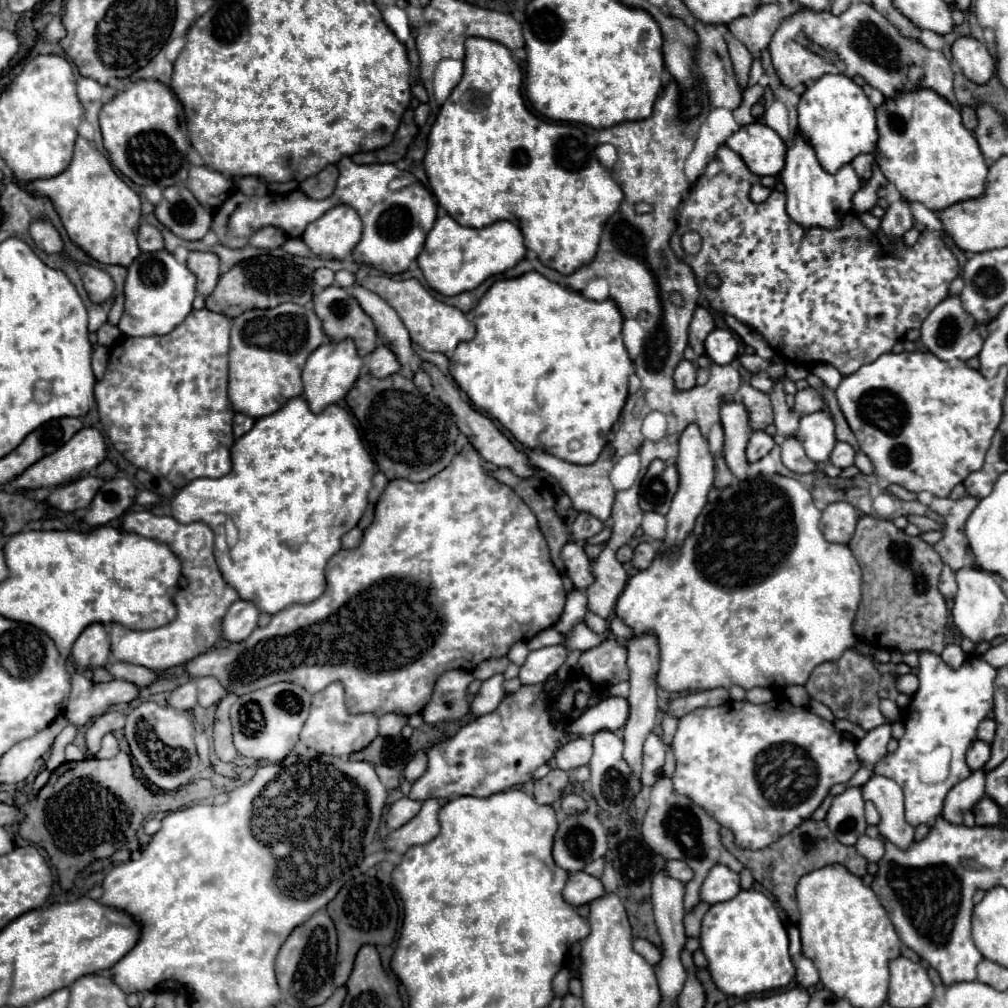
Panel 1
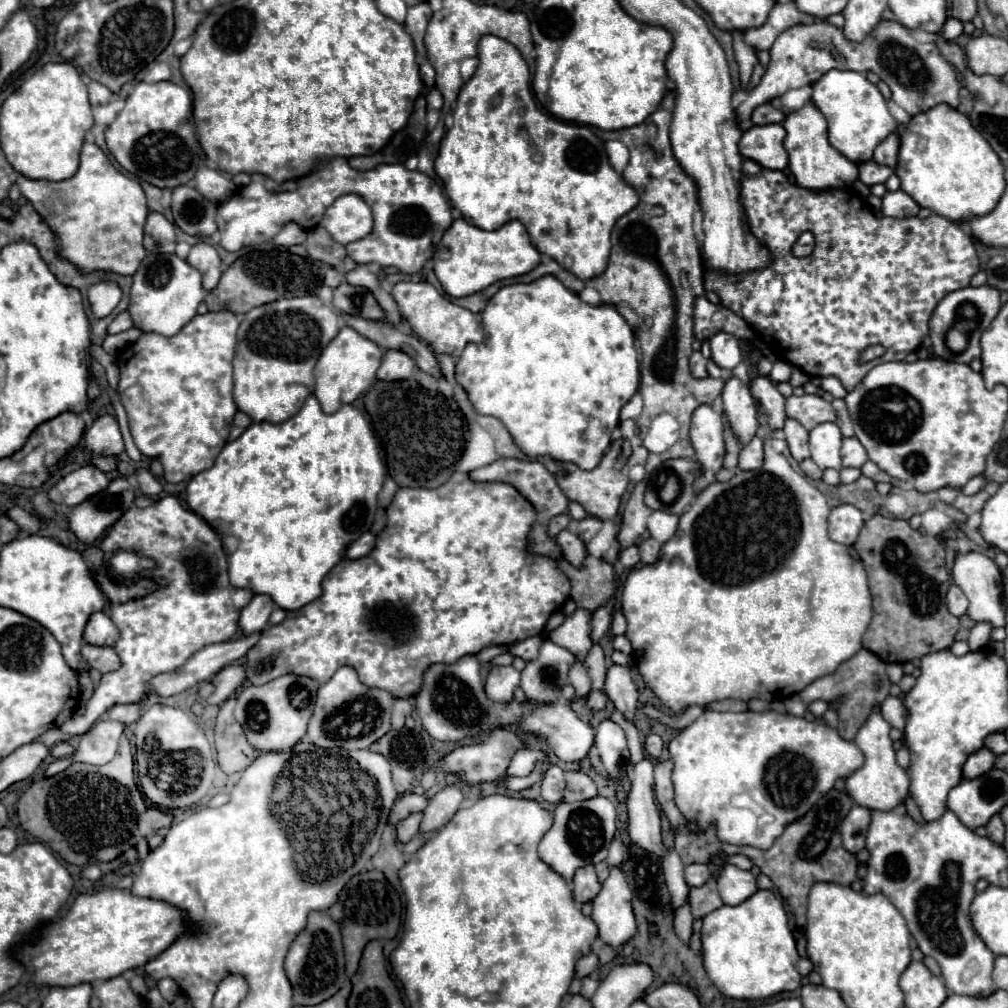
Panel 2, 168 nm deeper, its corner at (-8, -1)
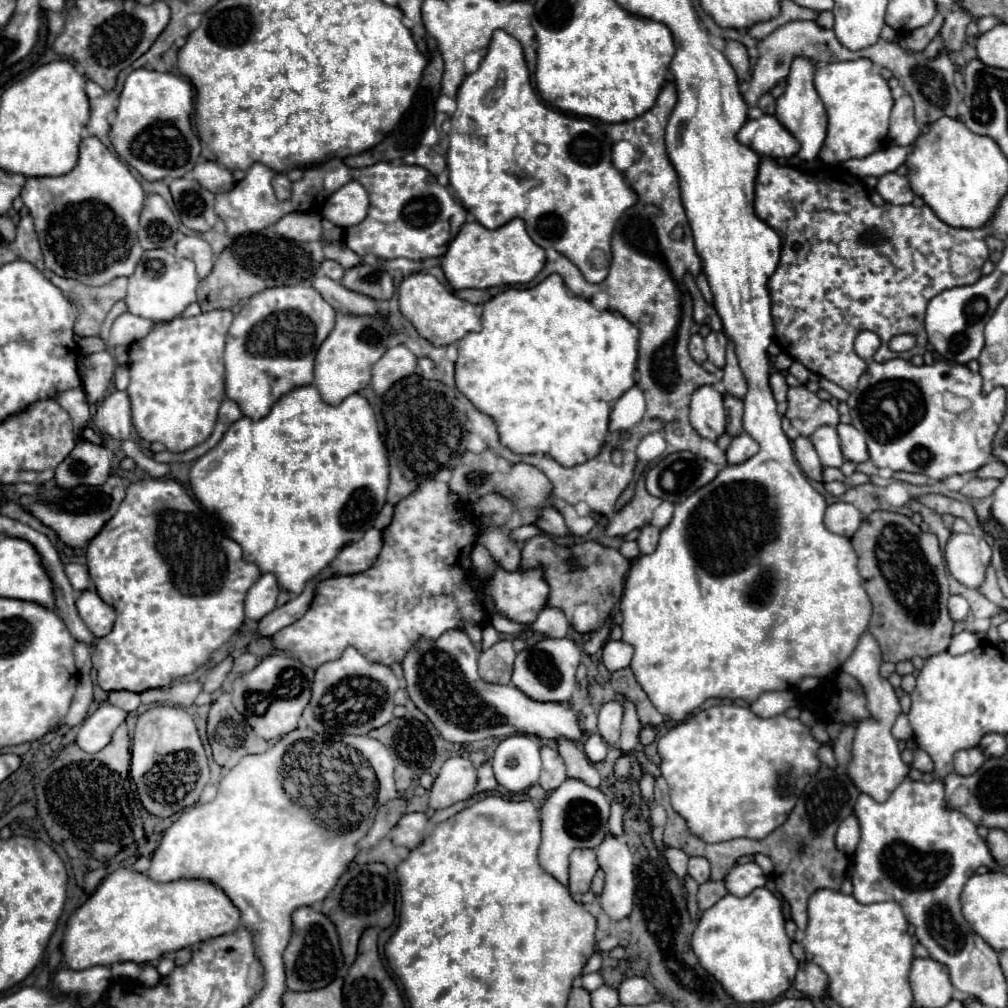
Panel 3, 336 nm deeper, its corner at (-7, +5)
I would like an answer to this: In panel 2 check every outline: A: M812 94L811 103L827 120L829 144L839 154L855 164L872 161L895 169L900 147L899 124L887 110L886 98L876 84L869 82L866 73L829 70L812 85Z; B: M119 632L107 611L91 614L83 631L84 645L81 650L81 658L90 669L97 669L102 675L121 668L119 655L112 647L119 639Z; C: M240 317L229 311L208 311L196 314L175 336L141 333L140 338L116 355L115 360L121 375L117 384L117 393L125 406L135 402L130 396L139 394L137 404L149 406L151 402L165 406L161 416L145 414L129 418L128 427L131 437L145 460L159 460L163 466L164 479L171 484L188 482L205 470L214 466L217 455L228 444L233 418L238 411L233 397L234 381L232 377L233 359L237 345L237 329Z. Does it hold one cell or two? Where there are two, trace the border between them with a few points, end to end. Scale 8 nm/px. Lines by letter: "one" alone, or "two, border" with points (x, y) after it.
A: two, border (896, 132), (891, 133), (873, 151), (872, 160)
B: two, border (84, 643), (98, 645), (111, 647)
C: one

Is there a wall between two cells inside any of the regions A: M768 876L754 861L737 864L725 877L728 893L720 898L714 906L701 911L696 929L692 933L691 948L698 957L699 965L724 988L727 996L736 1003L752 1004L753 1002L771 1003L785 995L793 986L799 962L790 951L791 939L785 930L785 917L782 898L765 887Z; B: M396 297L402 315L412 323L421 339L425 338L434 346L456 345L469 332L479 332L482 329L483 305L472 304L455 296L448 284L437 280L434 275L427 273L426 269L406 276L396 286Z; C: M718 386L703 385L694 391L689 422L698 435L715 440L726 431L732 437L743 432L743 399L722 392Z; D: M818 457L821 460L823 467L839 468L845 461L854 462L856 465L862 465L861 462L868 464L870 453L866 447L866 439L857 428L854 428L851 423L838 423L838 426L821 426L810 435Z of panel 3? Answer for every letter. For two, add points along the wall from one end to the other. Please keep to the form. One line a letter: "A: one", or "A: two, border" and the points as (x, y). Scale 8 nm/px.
A: two, border (764, 887), (756, 887), (742, 896), (729, 893)
B: one
C: two, border (723, 392), (722, 403), (726, 414), (726, 430)
D: two, border (835, 426), (841, 454), (845, 460)

